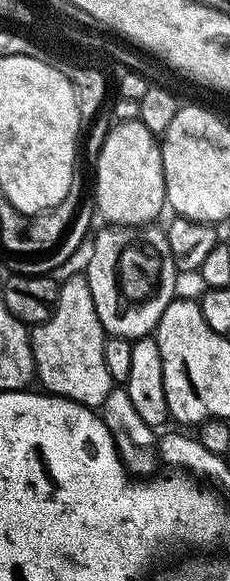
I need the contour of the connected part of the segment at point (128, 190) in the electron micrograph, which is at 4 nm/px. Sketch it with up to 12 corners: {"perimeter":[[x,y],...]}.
{"perimeter":[[116,122],[95,163],[106,222],[143,227],[165,211],[160,140]]}

